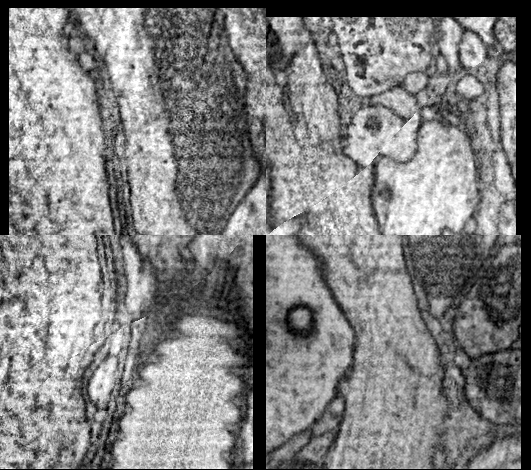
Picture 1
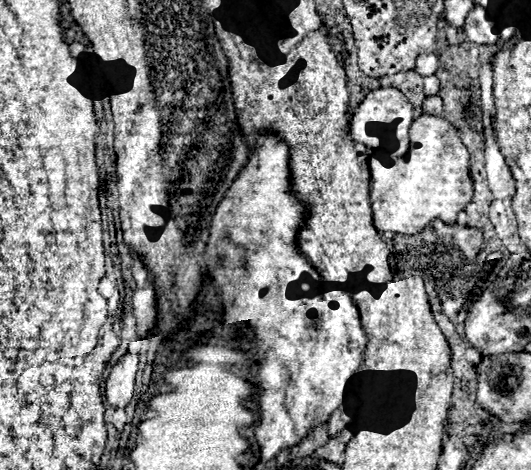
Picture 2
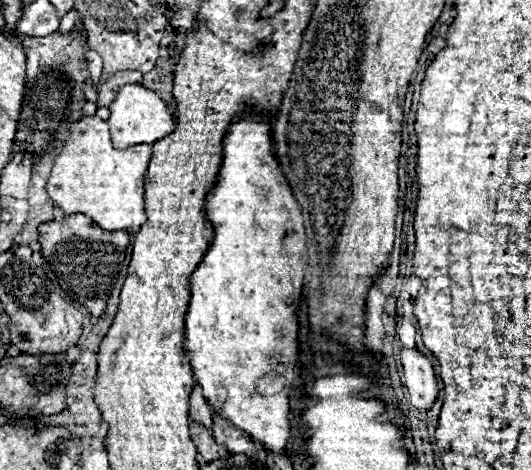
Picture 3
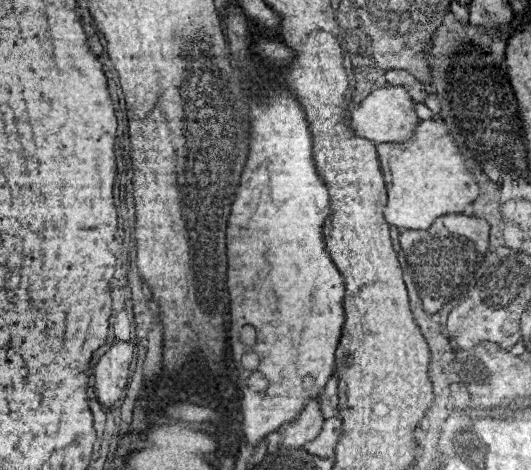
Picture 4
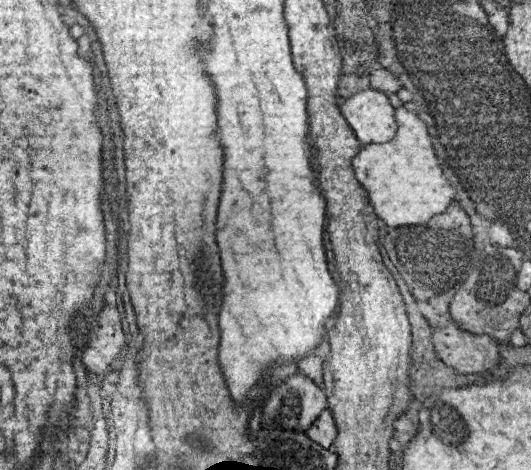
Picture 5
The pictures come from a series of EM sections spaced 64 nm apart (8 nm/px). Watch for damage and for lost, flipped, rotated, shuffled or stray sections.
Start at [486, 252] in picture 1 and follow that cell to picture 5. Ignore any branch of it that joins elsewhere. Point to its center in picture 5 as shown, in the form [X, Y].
[433, 259]

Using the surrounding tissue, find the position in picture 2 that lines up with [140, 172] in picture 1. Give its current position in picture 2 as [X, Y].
[127, 162]

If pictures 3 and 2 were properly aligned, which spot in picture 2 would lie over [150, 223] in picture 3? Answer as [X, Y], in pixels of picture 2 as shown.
[367, 227]

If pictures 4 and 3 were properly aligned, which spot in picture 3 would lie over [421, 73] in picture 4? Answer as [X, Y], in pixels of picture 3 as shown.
[109, 73]

